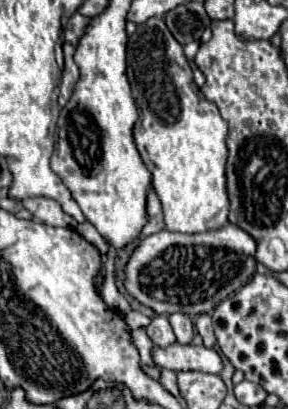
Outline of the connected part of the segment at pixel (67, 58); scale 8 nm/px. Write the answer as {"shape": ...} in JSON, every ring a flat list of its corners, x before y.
{"shape":[[64,42,64,72,62,72,62,84,60,84,60,94,64,102,68,102,74,84,78,82,78,66,74,64,74,46,70,42]]}

